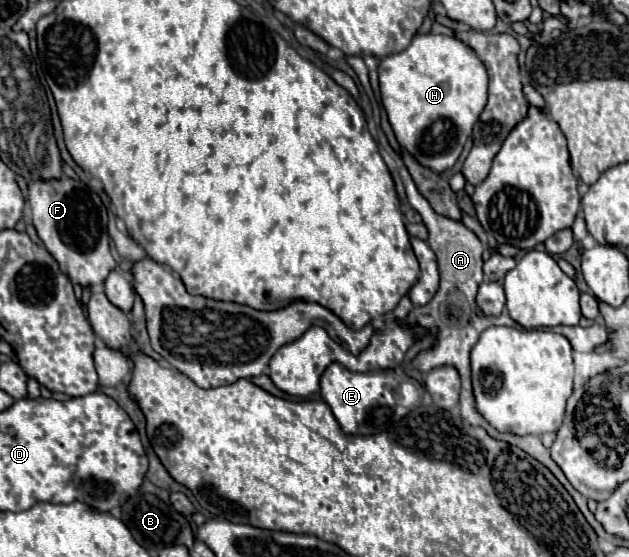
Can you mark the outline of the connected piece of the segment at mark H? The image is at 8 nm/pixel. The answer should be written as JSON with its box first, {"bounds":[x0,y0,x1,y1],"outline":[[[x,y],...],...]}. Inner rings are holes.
{"bounds":[378,35,488,173],"outline":[[[416,35],[410,47],[380,61],[378,75],[382,105],[400,147],[436,173],[452,169],[488,97],[488,75],[478,55],[448,35]]]}

